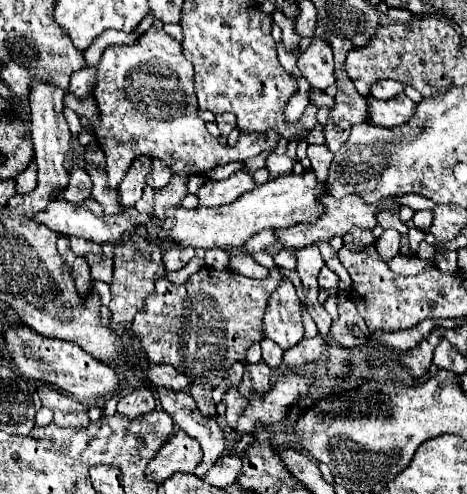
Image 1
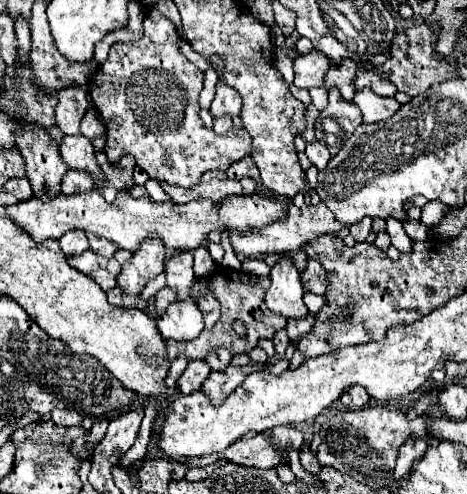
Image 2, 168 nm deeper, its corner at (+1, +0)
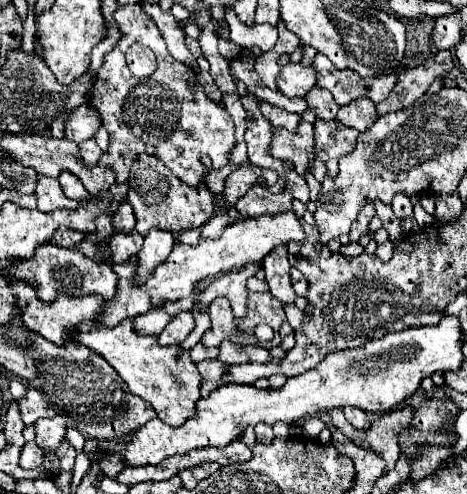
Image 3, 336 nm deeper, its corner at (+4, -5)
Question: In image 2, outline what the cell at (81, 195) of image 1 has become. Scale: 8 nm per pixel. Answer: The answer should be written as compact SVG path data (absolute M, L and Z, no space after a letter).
M67 171L61 183L61 191L65 195L71 193L83 193L83 191L91 191L93 189L93 179L89 177L89 173L81 173L81 171Z

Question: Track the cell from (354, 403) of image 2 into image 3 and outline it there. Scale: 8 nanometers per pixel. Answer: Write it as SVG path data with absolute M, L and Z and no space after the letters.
M344 406L342 408L346 420L354 426L354 428L360 428L360 430L366 430L370 426L370 420L368 420L368 414L360 408L352 408L352 406Z

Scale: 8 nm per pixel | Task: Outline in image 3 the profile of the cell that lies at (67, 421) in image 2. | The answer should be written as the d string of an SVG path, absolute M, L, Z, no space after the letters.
M54 416L54 418L40 418L34 424L34 428L36 428L36 444L46 452L54 452L64 440L68 426L62 416Z

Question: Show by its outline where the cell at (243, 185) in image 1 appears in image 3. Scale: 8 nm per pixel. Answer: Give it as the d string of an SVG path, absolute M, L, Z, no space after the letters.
M150 154L138 156L138 160L132 164L128 180L132 184L128 190L128 202L136 214L136 232L142 236L146 236L152 228L172 230L176 234L182 230L194 230L204 226L216 212L216 196L210 190L204 190L204 184L198 188L188 188L158 158L152 158Z

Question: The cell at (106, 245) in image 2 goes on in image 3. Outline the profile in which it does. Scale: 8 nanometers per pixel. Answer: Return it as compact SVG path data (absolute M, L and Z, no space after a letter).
M138 232L132 234L114 234L112 242L108 242L108 252L112 254L112 264L122 264L130 256L136 256L142 246L142 236Z

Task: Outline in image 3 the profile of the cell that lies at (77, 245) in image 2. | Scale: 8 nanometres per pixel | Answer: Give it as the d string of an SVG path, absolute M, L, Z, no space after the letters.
M58 230L56 236L54 236L54 244L62 246L62 248L76 248L80 242L84 240L84 234L78 232L78 230Z

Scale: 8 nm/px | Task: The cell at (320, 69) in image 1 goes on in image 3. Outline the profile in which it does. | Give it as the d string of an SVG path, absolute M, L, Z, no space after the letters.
M286 64L282 66L282 72L278 76L278 90L290 98L300 96L304 98L310 88L316 86L316 70L312 66L298 64Z

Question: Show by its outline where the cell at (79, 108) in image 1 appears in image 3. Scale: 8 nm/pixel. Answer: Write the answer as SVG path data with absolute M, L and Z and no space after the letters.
M90 138L90 140L86 140L86 142L80 144L80 156L82 156L82 160L86 164L90 164L90 166L96 164L98 158L100 158L100 154L102 154L102 150L98 148L98 144L96 144L94 138Z

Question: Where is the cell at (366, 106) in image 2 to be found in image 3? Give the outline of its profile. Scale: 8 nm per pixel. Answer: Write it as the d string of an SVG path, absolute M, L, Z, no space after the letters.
M358 98L356 102L342 106L336 114L338 122L342 122L344 126L356 128L358 132L368 130L372 126L372 122L376 122L376 118L378 118L376 104L370 98Z

